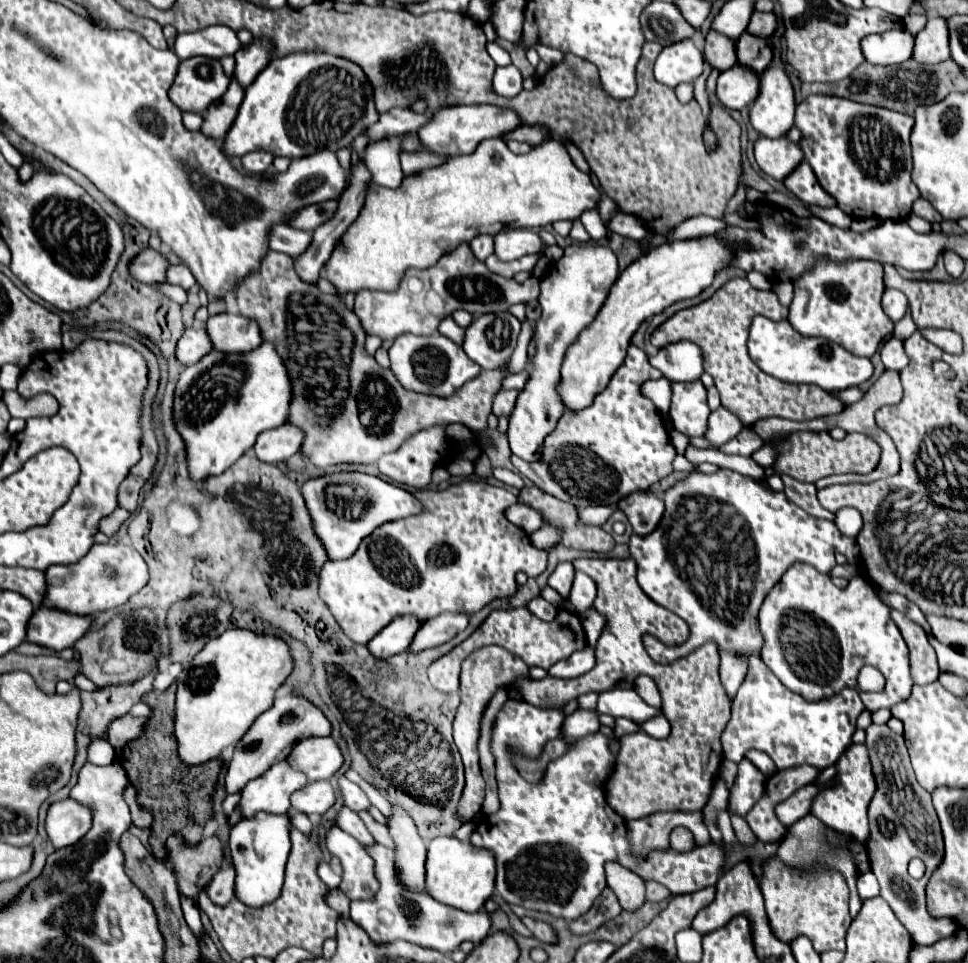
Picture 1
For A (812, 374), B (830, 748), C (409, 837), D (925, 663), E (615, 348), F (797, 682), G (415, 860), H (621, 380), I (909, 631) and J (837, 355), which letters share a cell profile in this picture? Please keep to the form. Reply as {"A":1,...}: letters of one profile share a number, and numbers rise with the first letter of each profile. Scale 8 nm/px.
{"A":1,"B":2,"C":3,"D":4,"E":5,"F":6,"G":3,"H":7,"I":4,"J":1}

